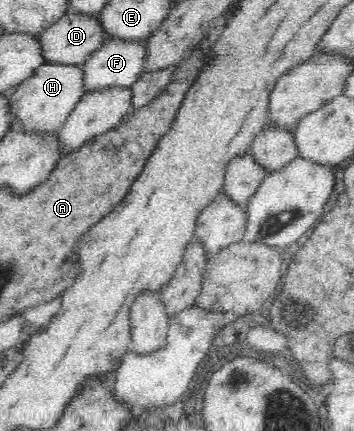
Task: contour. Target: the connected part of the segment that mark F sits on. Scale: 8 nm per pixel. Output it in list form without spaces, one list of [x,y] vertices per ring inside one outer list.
[[[105,40],[81,64],[82,92],[130,87],[142,72],[145,53],[142,41]]]

